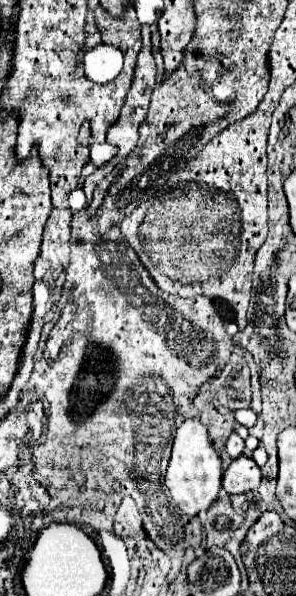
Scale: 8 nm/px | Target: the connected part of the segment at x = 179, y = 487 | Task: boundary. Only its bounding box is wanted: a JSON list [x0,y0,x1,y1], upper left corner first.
[165,419,223,517]

